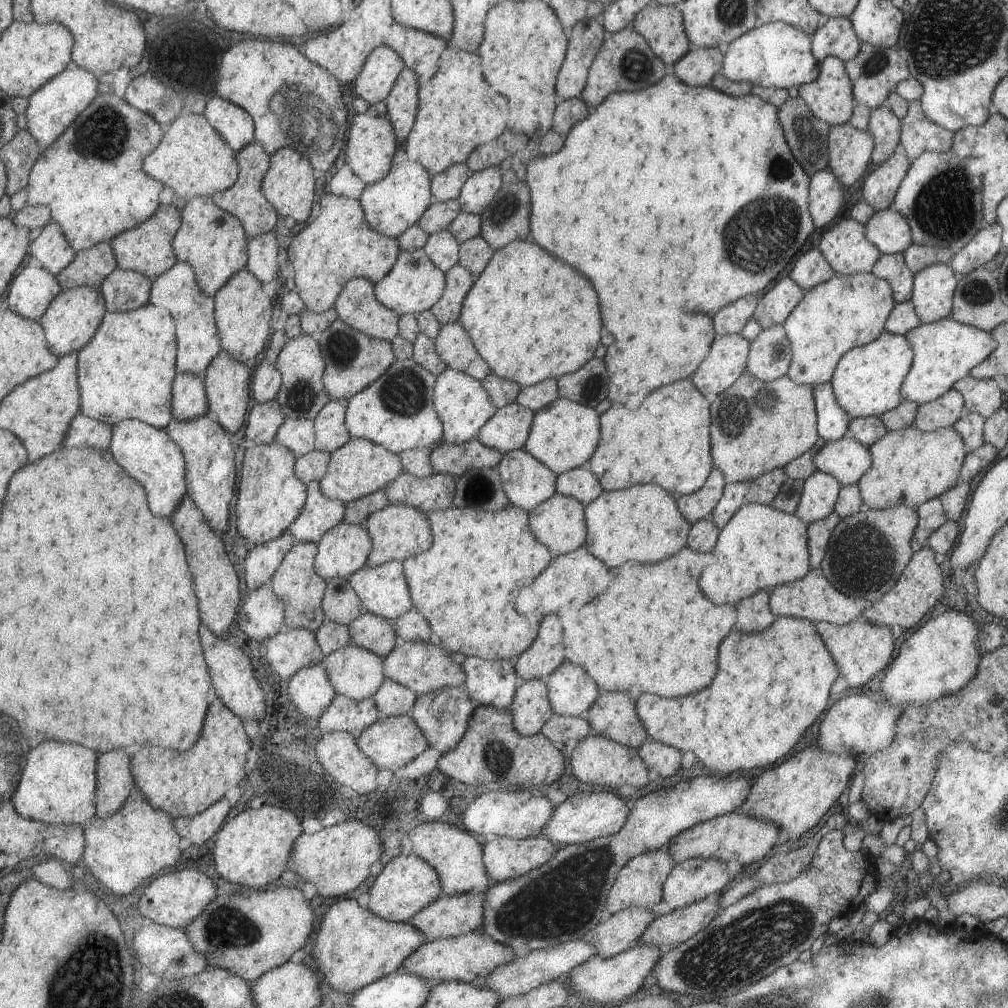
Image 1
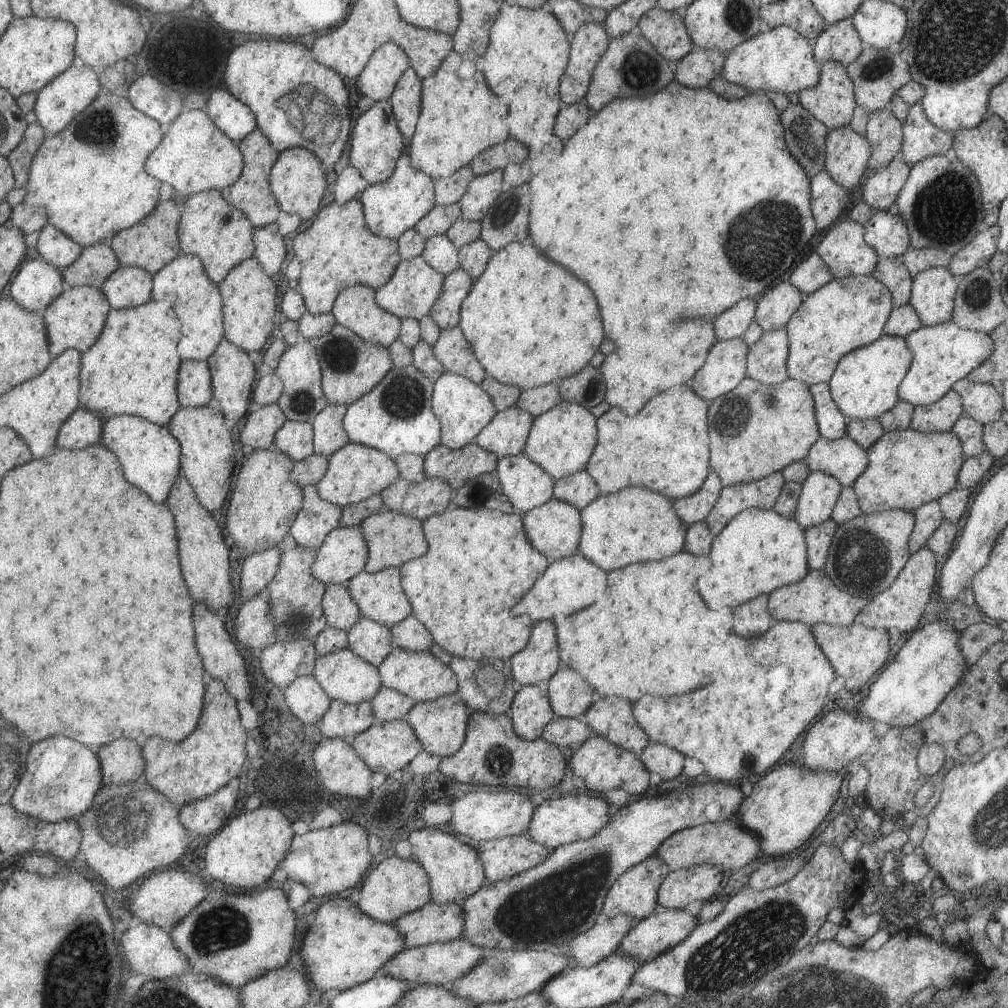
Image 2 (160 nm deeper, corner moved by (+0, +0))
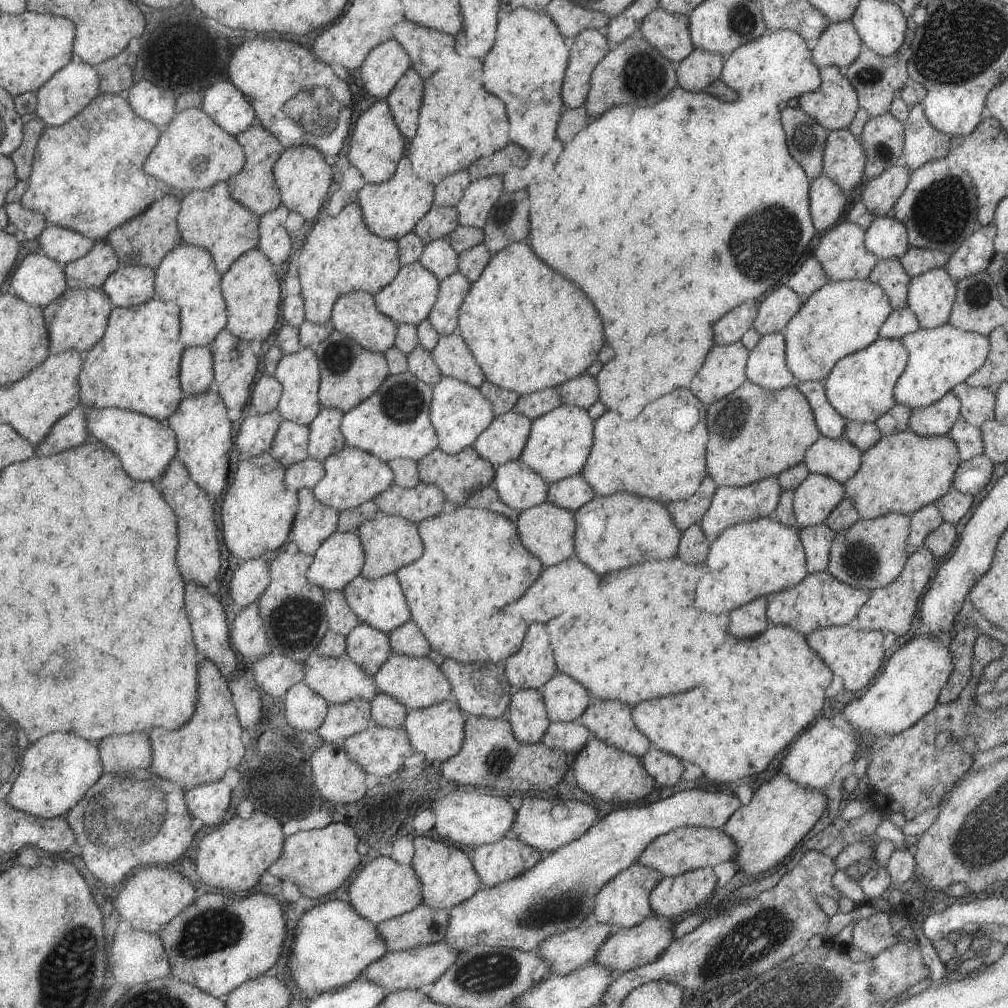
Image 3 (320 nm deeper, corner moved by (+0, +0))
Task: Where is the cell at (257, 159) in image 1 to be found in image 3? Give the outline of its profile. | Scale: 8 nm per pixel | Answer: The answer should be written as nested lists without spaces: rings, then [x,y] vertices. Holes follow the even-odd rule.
[[[259,122],[249,125],[247,129],[236,137],[244,149],[244,168],[241,169],[239,174],[228,180],[230,190],[232,195],[244,207],[253,211],[257,216],[261,216],[279,206],[280,190],[276,186],[276,179],[274,178],[272,169],[285,148],[279,142],[278,138],[265,127],[262,127]]]

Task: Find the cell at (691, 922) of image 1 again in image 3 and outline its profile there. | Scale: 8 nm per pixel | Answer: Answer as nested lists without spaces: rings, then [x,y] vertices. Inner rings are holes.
[[[649,914],[640,923],[637,923],[637,926],[628,929],[619,927],[615,934],[609,935],[601,946],[598,946],[591,962],[605,967],[613,975],[652,963],[663,954],[665,947],[673,939],[673,925],[668,921],[669,919],[665,917]]]

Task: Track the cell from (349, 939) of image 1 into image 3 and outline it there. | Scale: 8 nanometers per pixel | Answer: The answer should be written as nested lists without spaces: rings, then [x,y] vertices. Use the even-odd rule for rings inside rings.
[[[329,900],[312,907],[300,916],[294,930],[286,968],[293,978],[293,986],[299,986],[304,997],[354,981],[370,962],[387,952],[375,925],[361,918],[347,901]]]

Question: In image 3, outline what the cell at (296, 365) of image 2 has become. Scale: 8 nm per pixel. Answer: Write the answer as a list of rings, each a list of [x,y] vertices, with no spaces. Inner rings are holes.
[[[303,347],[297,352],[282,355],[277,361],[273,377],[275,377],[277,382],[280,382],[282,386],[278,405],[276,406],[277,412],[281,415],[281,418],[301,426],[308,426],[321,410],[318,401],[320,372],[315,352],[313,352],[310,347]]]

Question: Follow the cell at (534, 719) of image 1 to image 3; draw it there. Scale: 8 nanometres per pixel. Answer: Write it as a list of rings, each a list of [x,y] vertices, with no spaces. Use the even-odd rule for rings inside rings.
[[[518,689],[512,694],[504,718],[510,724],[515,740],[526,745],[539,743],[550,723],[546,715],[543,697],[540,691],[535,689]]]

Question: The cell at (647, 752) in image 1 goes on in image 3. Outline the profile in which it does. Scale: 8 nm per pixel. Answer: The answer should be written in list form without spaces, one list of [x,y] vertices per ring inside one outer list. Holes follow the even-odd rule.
[[[651,747],[643,754],[640,761],[656,786],[673,786],[679,782],[683,770],[680,758]]]

